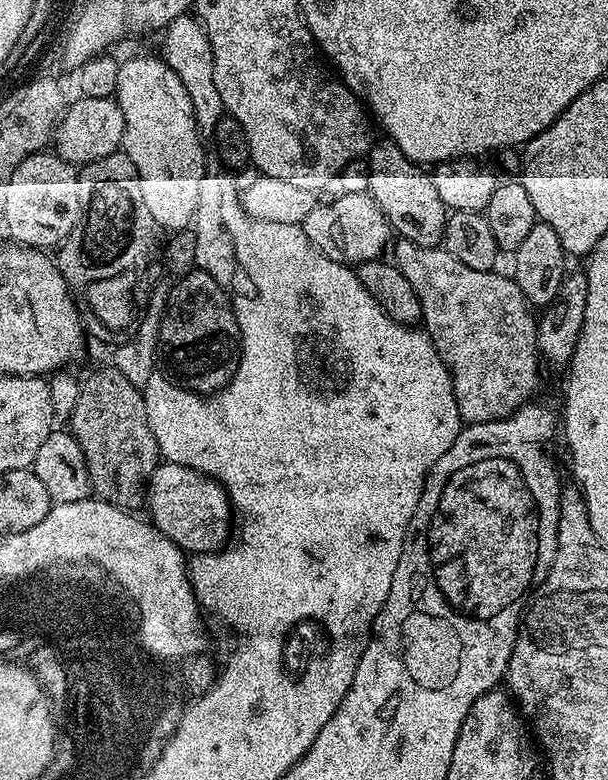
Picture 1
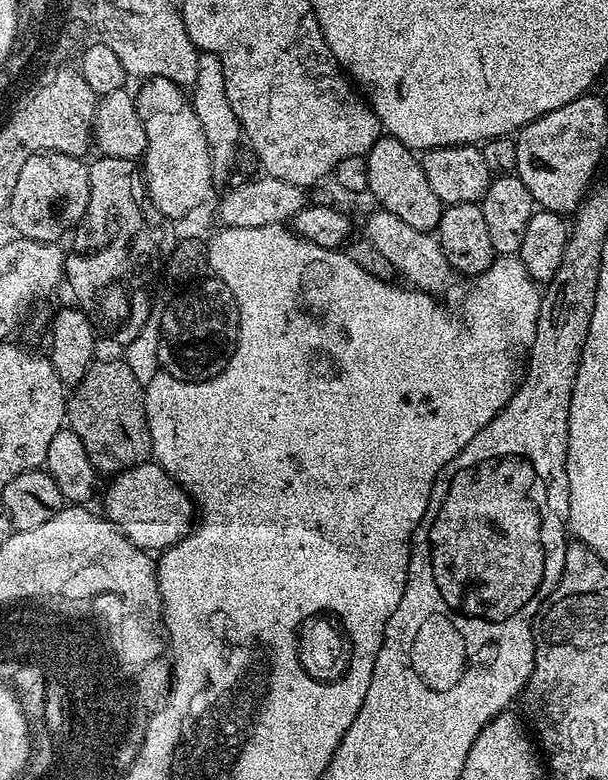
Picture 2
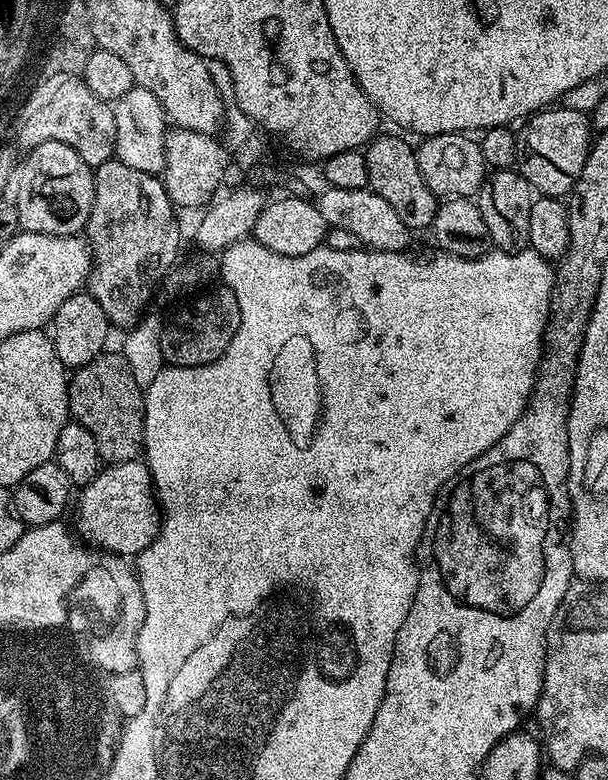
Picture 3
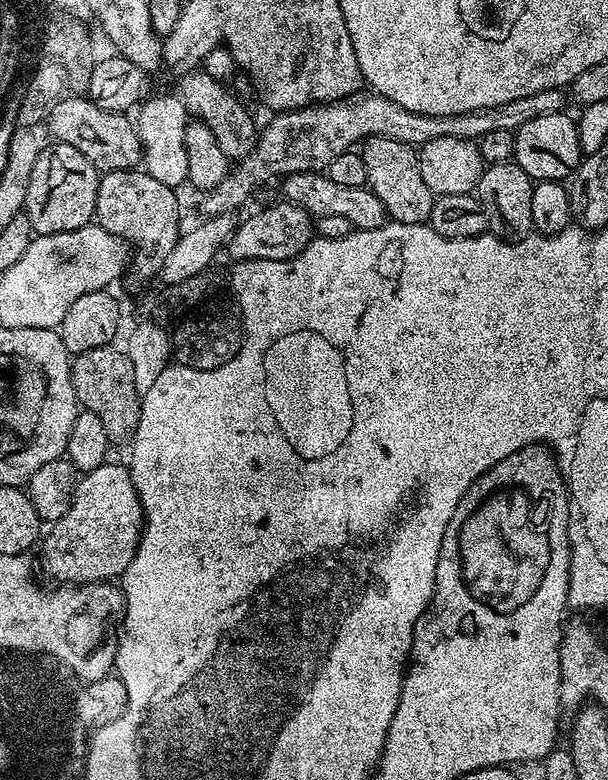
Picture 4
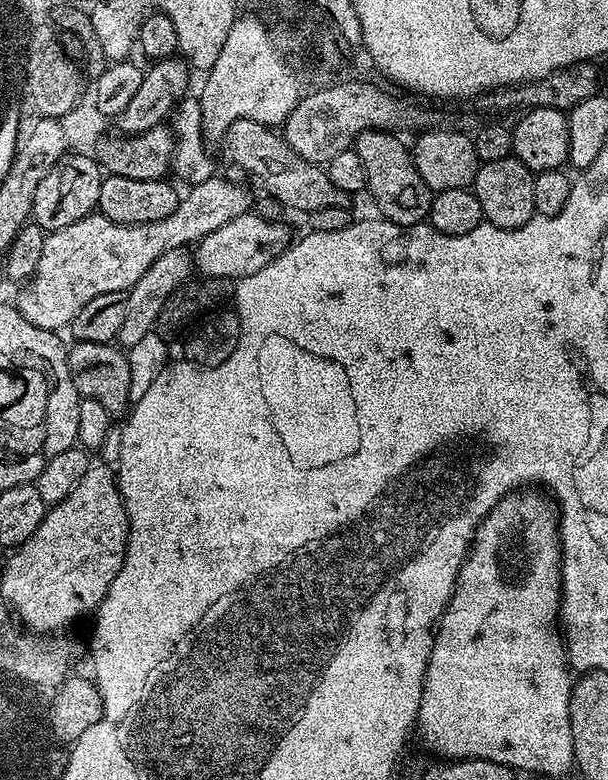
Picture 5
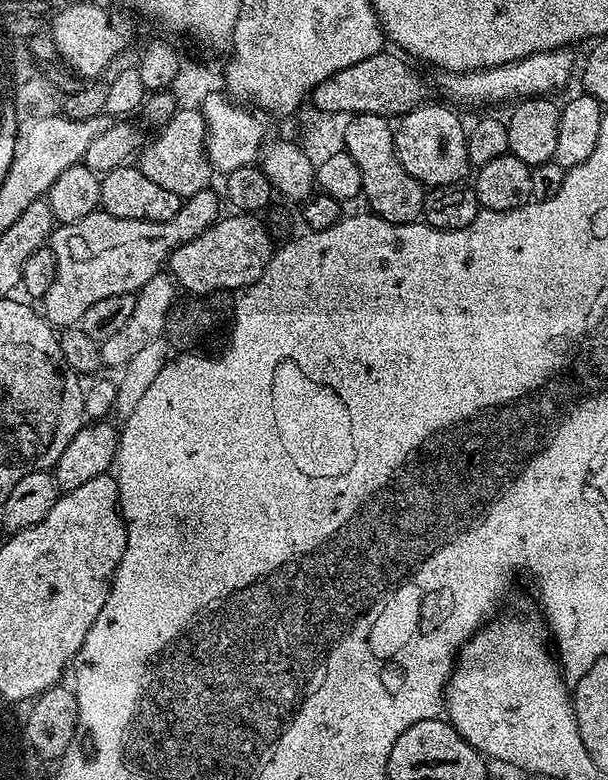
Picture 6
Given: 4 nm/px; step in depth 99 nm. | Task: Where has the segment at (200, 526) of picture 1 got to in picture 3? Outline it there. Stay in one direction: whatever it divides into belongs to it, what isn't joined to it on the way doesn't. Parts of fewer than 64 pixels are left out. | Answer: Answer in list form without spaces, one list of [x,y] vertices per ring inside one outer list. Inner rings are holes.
[[[143,459],[101,467],[89,484],[83,485],[80,505],[76,508],[75,531],[85,544],[101,552],[135,558],[160,533],[162,508],[152,487],[152,475]]]

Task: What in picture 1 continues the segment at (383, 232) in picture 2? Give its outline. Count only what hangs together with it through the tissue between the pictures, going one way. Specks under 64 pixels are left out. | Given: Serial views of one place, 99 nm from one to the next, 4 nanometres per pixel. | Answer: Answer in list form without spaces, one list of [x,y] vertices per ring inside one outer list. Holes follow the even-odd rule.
[[[397,239],[390,256],[398,270],[406,274],[421,303],[422,328],[432,340],[436,353],[448,367],[454,386],[454,398],[458,402],[460,419],[465,425],[481,424],[487,420],[501,420],[526,402],[533,399],[540,384],[542,353],[536,343],[537,317],[524,299],[522,290],[511,275],[503,276],[500,270],[487,272],[473,270],[458,262],[442,246],[418,246],[409,240]]]

